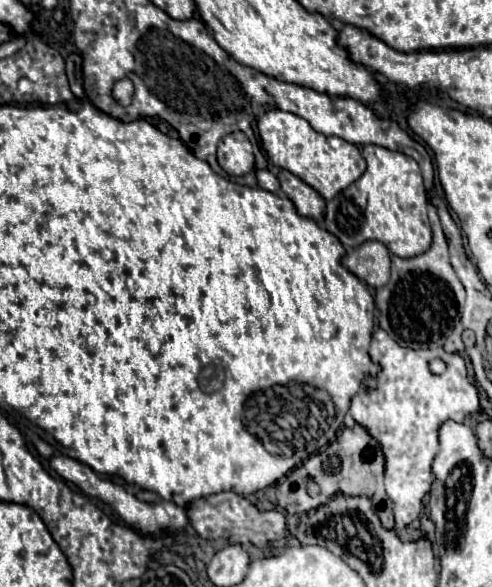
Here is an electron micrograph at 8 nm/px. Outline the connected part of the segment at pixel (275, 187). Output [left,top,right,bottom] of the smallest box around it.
[255,170,279,194]

